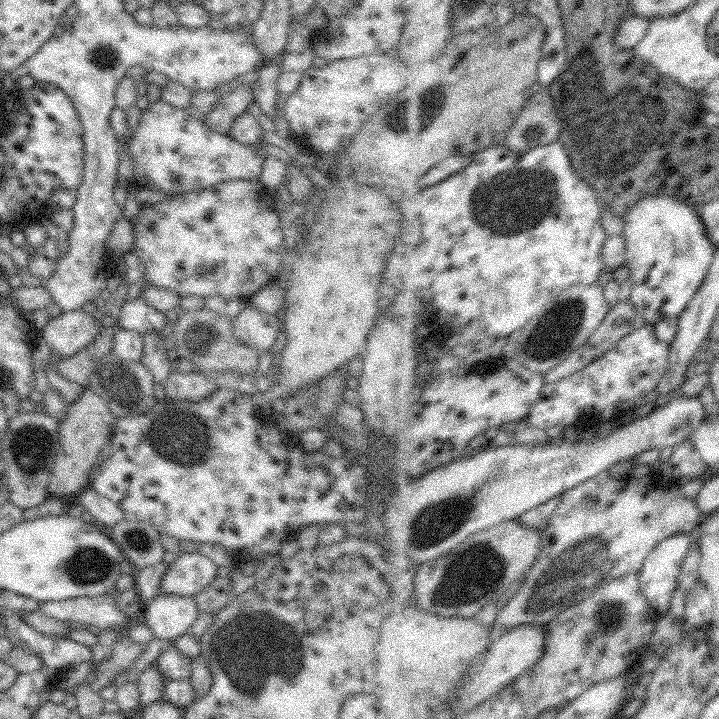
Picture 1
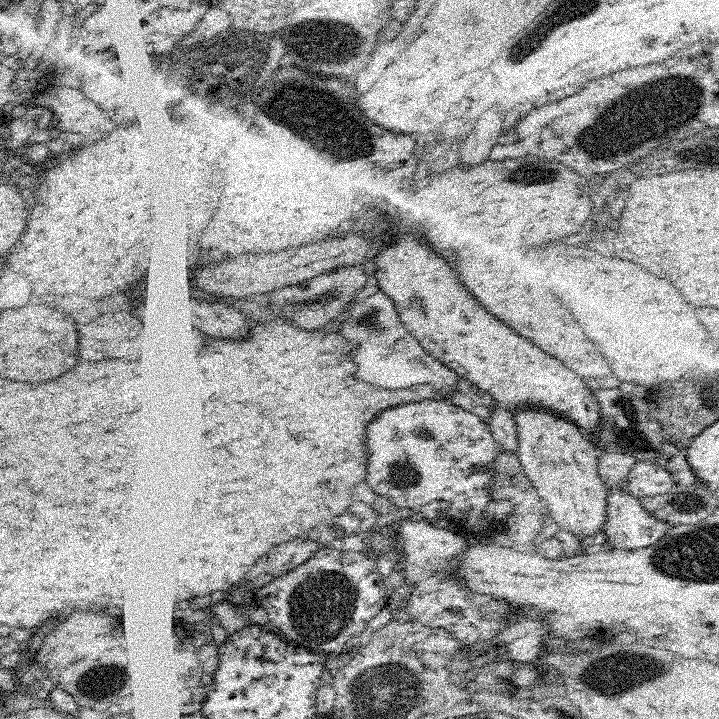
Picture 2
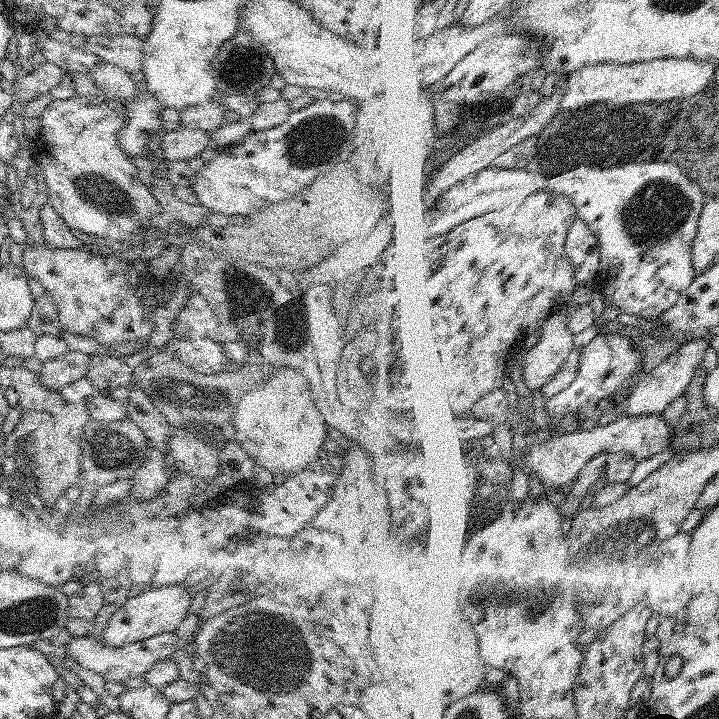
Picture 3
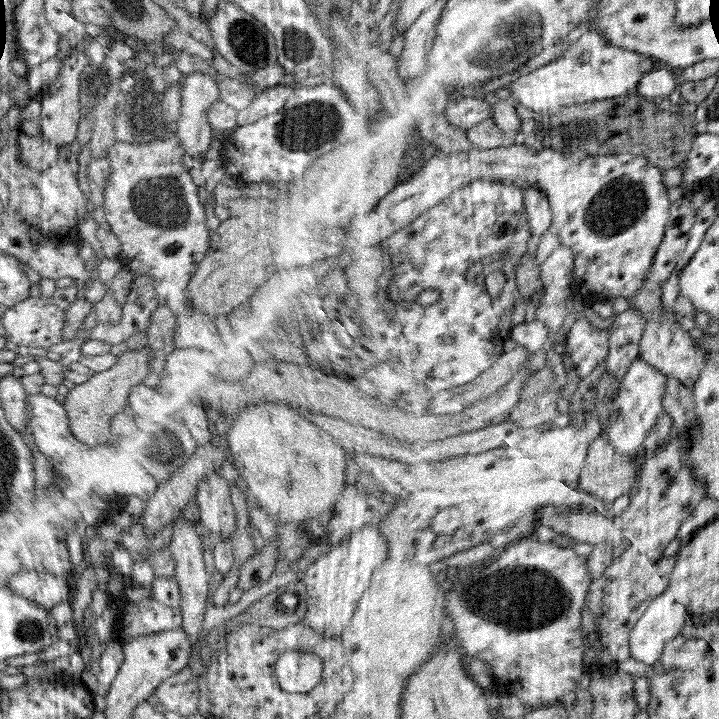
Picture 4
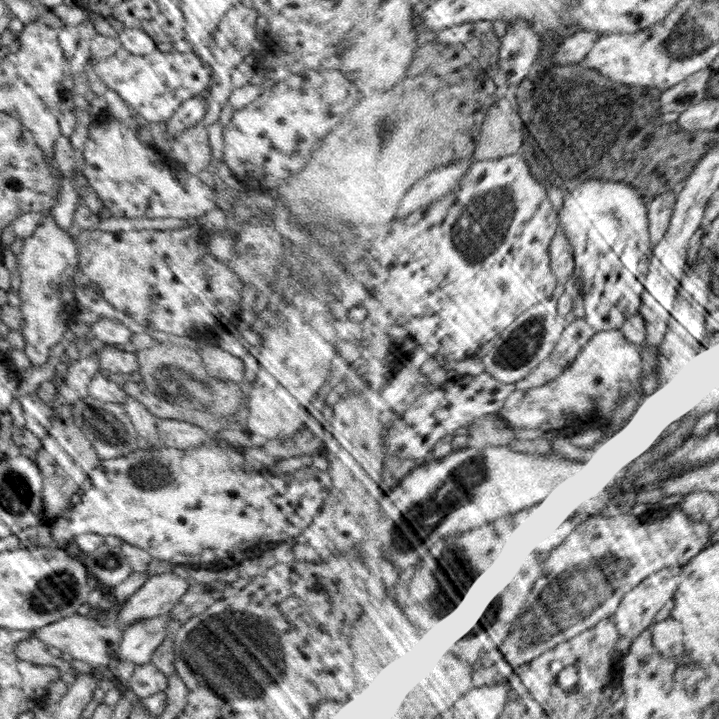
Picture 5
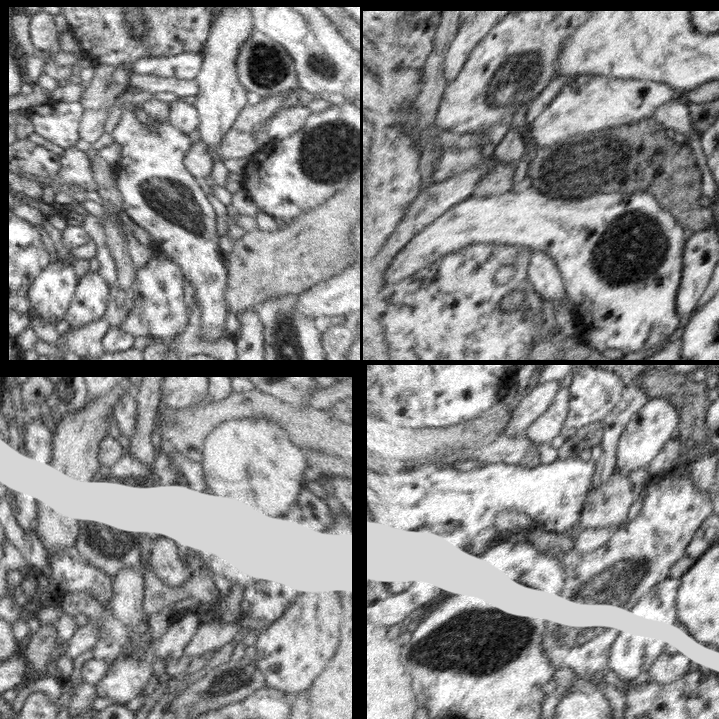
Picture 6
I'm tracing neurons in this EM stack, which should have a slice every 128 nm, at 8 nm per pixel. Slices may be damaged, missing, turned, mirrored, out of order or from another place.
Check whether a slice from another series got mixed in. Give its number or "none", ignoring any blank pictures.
2

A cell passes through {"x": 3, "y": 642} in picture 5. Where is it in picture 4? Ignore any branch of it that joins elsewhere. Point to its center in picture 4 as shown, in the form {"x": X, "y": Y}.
{"x": 46, "y": 712}

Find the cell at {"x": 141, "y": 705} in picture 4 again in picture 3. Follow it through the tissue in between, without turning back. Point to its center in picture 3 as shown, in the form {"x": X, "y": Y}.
{"x": 145, "y": 703}

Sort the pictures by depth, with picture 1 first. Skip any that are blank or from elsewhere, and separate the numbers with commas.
1, 5, 3, 6, 4

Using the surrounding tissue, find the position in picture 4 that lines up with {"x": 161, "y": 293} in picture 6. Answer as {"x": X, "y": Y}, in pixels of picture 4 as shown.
{"x": 144, "y": 300}

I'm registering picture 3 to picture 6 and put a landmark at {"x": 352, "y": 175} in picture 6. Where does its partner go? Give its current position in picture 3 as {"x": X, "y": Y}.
{"x": 337, "y": 162}

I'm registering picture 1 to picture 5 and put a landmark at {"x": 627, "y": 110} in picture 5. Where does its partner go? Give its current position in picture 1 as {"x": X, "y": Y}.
{"x": 670, "y": 106}

